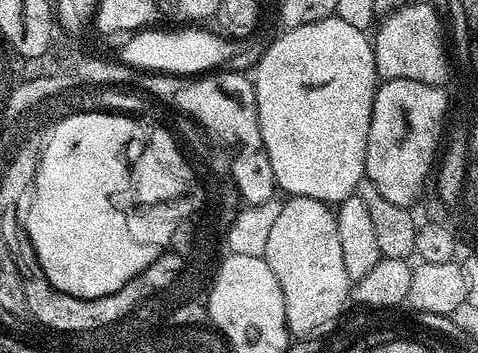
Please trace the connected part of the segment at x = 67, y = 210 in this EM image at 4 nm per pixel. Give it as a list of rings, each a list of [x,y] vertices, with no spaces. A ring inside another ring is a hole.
[[[83,110],[79,120],[70,119],[70,122],[59,127],[53,142],[50,143],[49,151],[46,151],[52,171],[36,171],[32,207],[28,218],[24,220],[25,233],[36,249],[38,264],[46,274],[47,282],[64,295],[81,296],[83,299],[95,299],[101,295],[116,293],[116,289],[132,281],[132,277],[148,269],[148,265],[152,265],[152,261],[159,257],[138,251],[134,239],[130,240],[130,235],[126,235],[126,227],[122,227],[126,215],[119,217],[114,211],[110,211],[111,187],[108,183],[118,183],[118,179],[122,179],[122,171],[131,170],[124,169],[127,156],[122,152],[122,145],[125,135],[131,132],[132,123],[131,116],[126,113],[114,113],[110,117],[89,118],[89,112]]]

